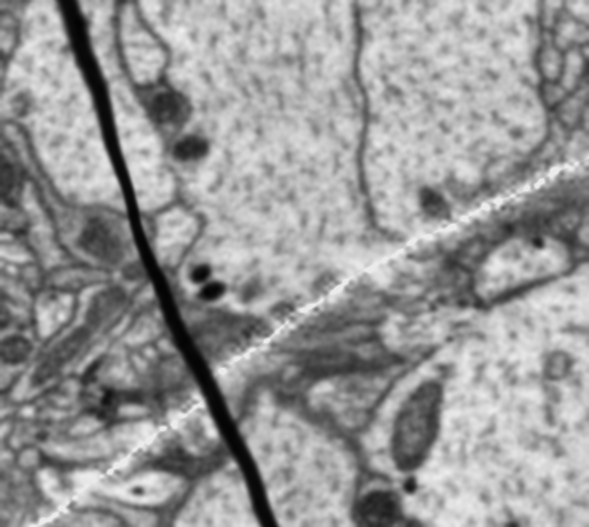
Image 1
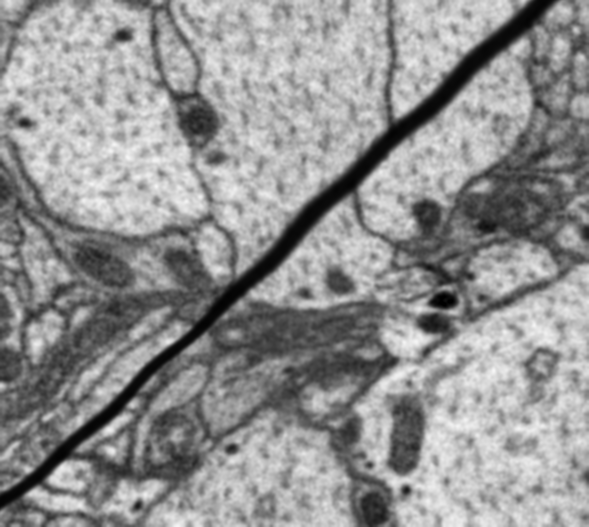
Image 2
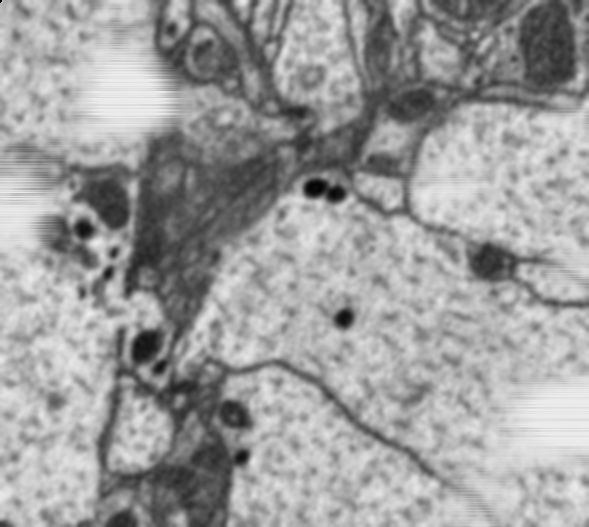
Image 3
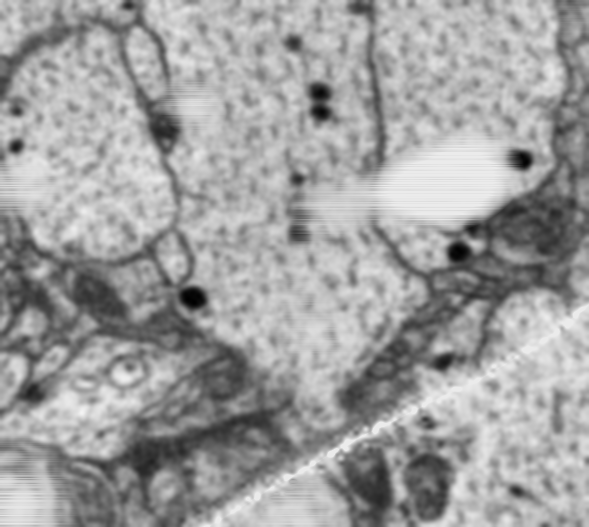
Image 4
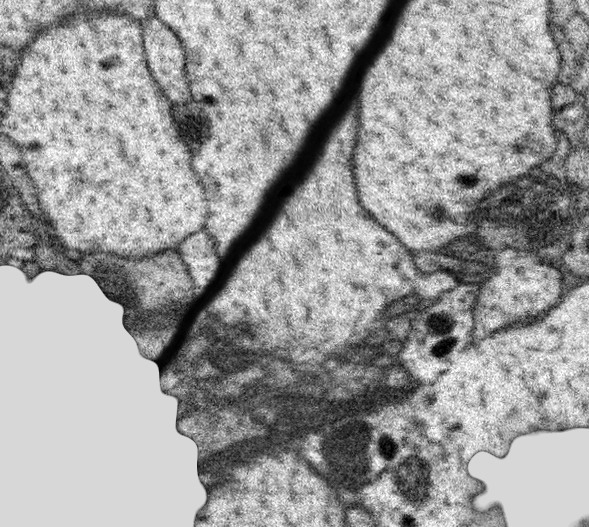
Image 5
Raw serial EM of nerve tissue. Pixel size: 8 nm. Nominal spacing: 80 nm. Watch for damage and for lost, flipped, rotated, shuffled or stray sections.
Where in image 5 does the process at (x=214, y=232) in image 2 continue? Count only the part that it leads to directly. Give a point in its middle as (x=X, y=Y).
(x=198, y=253)

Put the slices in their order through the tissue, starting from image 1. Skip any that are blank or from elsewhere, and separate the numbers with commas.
1, 2, 3, 5, 4

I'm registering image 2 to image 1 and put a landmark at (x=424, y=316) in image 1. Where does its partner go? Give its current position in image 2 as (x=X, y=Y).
(x=406, y=311)

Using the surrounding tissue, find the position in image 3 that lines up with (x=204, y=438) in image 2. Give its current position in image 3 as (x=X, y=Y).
(x=194, y=83)

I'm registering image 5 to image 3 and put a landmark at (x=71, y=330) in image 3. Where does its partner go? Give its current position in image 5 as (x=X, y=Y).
(x=475, y=396)

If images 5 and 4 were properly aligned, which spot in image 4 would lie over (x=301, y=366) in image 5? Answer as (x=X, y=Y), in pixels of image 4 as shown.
(x=303, y=379)

